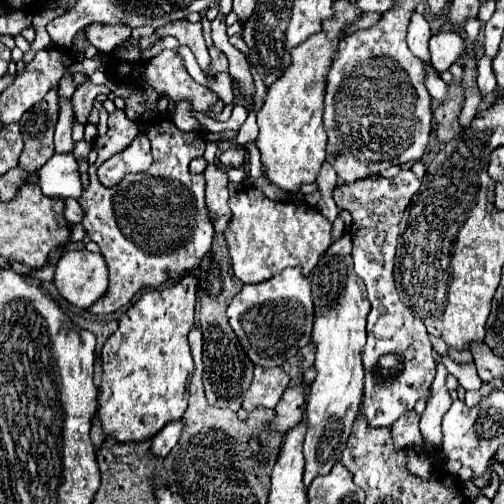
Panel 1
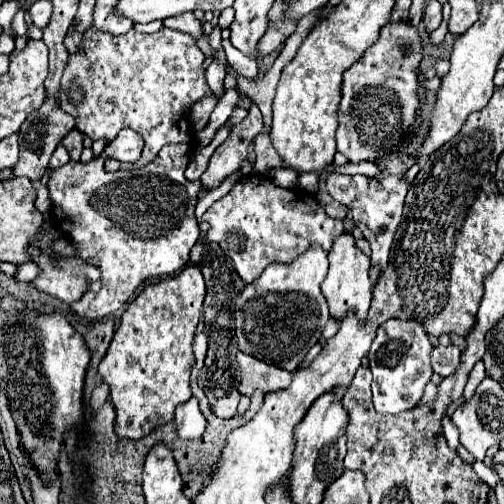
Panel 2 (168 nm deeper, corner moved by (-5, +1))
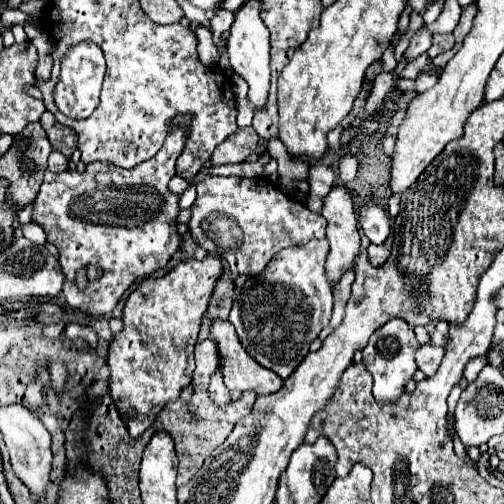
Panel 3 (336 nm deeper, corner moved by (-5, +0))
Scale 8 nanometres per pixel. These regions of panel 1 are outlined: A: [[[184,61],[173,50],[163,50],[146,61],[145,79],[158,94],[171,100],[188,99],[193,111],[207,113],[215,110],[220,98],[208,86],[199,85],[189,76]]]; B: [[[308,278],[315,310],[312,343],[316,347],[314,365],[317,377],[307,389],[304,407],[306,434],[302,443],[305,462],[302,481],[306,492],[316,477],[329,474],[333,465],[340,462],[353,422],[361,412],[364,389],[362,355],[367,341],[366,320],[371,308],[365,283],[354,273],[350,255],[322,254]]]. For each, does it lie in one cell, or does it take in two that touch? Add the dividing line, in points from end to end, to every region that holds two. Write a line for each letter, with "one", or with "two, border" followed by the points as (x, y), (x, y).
A: one
B: one

